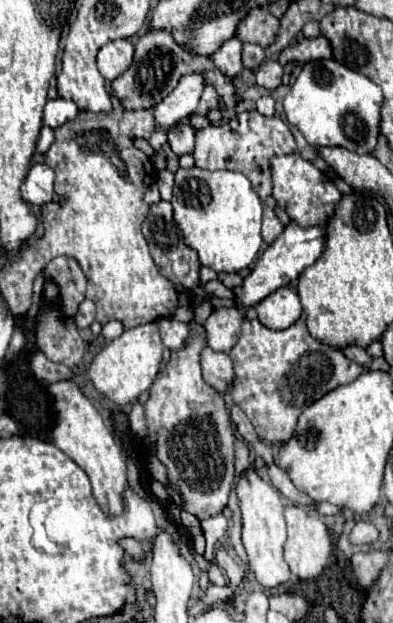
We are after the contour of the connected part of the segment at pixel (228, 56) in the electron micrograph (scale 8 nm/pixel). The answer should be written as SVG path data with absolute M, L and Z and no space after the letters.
M232 37L230 41L226 41L214 55L212 61L216 63L216 67L230 79L236 79L242 71L242 43Z

